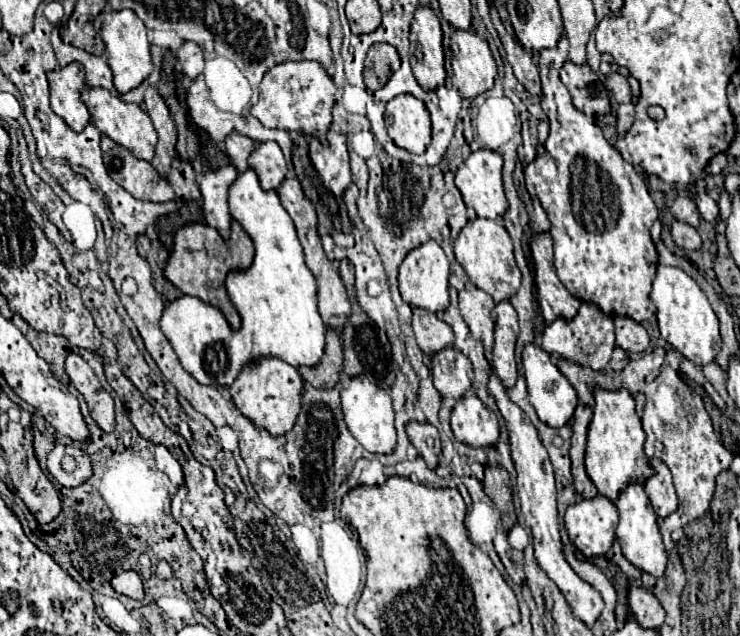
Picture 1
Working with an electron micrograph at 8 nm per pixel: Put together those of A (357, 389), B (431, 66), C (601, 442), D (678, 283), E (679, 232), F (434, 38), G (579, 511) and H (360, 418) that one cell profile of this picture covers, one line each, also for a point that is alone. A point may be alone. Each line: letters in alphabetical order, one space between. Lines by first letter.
A H
B F
C
D
E
G

